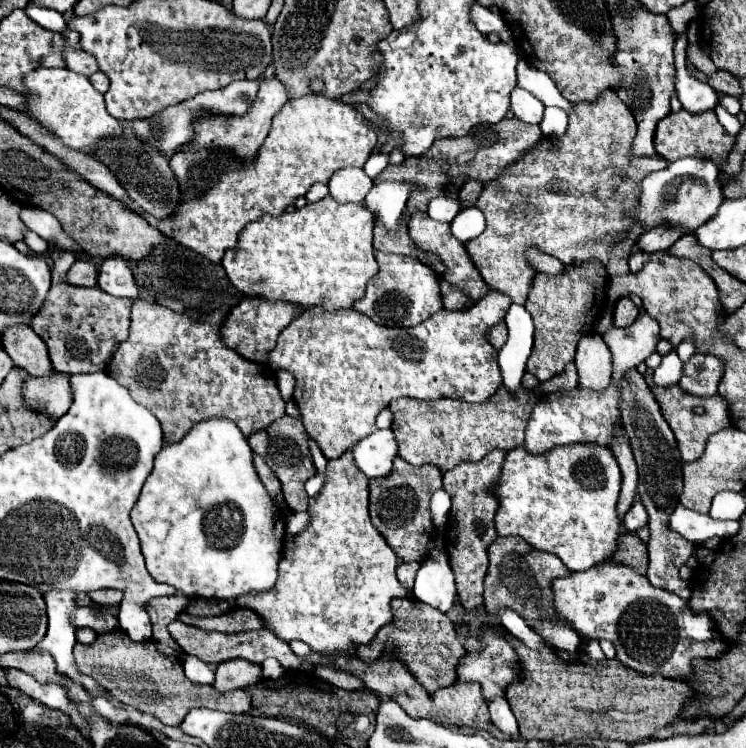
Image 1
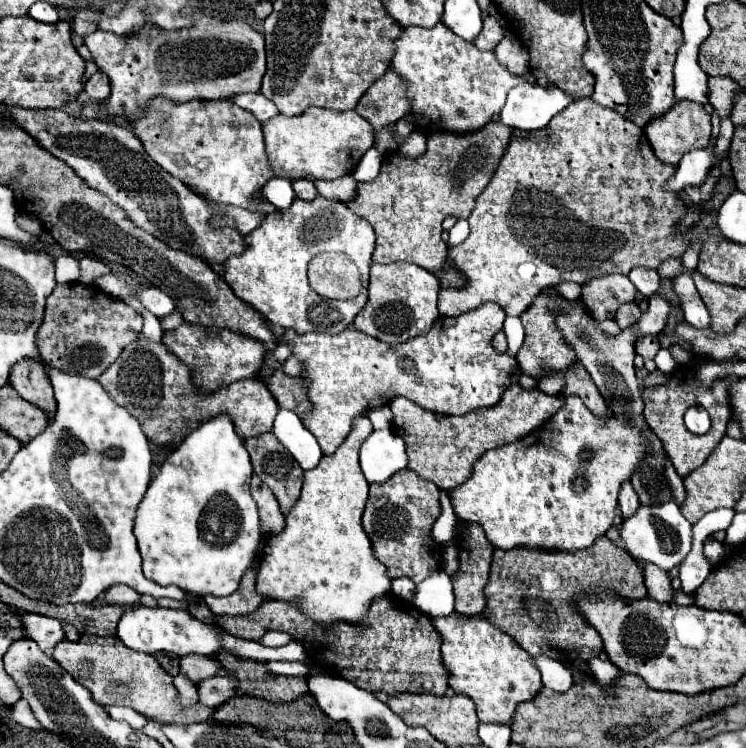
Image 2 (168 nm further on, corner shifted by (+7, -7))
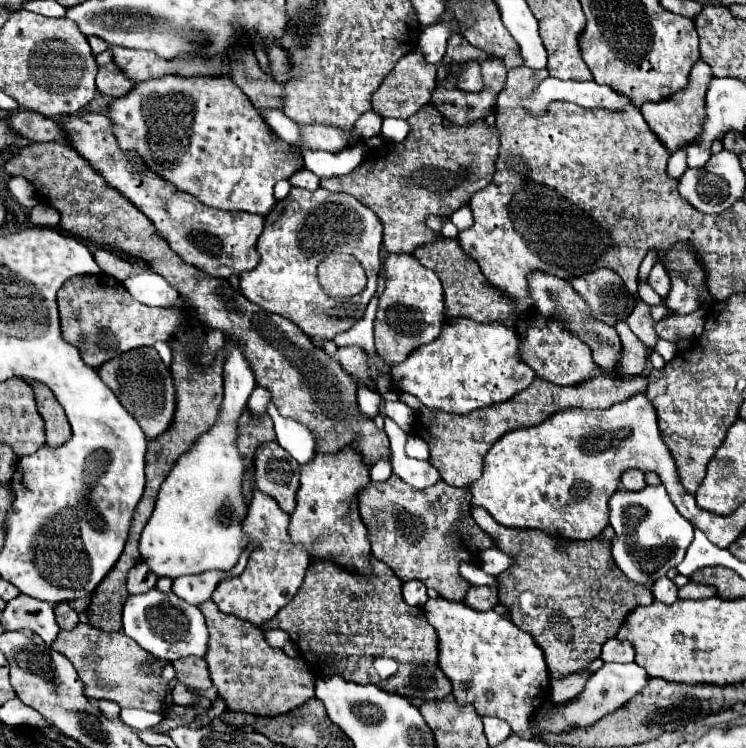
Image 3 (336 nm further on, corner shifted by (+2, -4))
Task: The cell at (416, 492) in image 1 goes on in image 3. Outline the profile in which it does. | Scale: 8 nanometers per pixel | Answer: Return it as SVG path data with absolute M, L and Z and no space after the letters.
M392 476L388 482L370 482L370 486L366 486L358 496L360 516L370 532L368 540L372 544L372 554L378 560L386 562L402 582L420 580L426 584L426 588L438 590L442 598L452 602L462 602L470 584L460 578L458 566L462 562L470 562L476 566L480 564L478 556L482 550L486 550L486 532L480 530L476 522L470 518L470 490L466 490L466 510L462 510L462 498L460 498L460 510L440 508L442 506L440 502L442 502L440 492L436 492L434 488L416 490L406 482L402 482L398 476Z

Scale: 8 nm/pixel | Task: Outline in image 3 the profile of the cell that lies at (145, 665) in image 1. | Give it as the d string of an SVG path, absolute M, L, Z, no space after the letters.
M78 622L72 630L60 630L58 638L52 642L52 648L74 664L78 676L84 682L86 698L112 700L122 708L142 708L148 712L162 712L166 708L170 686L162 682L160 670L152 674L140 670L142 664L156 660L156 656L142 650L132 638L126 638L123 632L104 632L92 628L86 622Z

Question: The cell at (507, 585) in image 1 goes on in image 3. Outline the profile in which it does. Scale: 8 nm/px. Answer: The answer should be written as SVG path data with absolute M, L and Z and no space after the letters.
M480 506L472 508L472 518L492 536L500 550L514 558L514 566L498 576L500 604L510 610L510 620L542 648L550 678L564 678L588 670L600 656L602 644L618 634L626 616L634 608L654 602L646 586L630 582L614 568L610 540L594 538L570 542L566 548L560 548L554 536L538 530L506 528Z

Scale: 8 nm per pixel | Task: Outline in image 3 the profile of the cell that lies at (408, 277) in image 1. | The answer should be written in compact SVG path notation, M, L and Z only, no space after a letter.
M390 254L384 262L386 268L386 290L380 296L376 320L374 320L374 338L378 354L390 362L398 364L422 344L428 344L438 338L444 316L444 294L438 276L422 266L410 254Z

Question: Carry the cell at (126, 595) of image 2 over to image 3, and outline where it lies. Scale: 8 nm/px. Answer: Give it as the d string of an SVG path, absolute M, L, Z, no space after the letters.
M138 562L130 570L126 586L128 586L128 592L130 594L142 594L142 592L148 592L150 588L154 588L156 586L156 580L158 580L158 576L144 562Z

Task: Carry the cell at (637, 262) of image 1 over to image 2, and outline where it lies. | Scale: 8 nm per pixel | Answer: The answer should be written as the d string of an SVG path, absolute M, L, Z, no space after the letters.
M633 267L629 271L629 279L633 281L633 285L645 295L651 297L657 287L659 287L659 273L655 269L647 269L647 267Z

